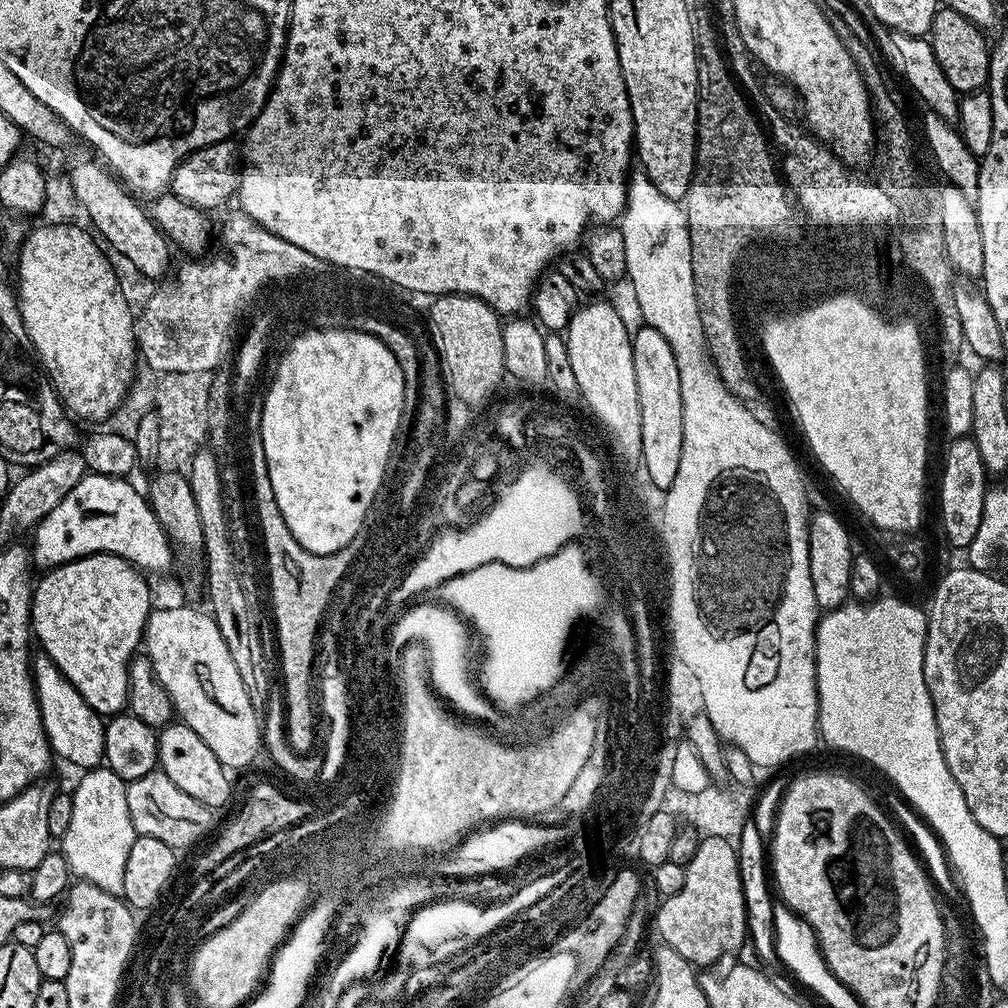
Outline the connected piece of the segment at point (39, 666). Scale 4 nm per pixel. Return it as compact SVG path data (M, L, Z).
M40 654L31 661L32 674L36 686L36 700L40 704L40 713L44 723L44 732L48 736L48 745L53 753L64 760L69 760L79 770L101 767L104 758L105 721L74 690L74 686L54 666L49 656Z

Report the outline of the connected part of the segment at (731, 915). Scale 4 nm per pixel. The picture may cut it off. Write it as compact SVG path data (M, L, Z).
M720 834L705 835L698 846L698 854L690 858L684 870L684 885L678 894L665 896L659 902L660 909L655 909L654 924L667 947L673 948L686 962L697 969L704 970L719 958L723 952L732 952L740 944L740 939L748 936L748 911L744 905L744 887L740 877L740 857L737 849Z

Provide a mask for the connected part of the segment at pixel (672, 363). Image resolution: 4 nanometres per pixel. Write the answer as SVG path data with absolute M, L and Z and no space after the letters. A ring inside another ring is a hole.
M647 326L631 333L632 353L634 354L634 382L638 382L638 406L642 410L642 450L639 459L647 467L654 485L667 490L678 474L678 462L682 462L682 386L678 378L678 362L670 342L658 334L658 330Z

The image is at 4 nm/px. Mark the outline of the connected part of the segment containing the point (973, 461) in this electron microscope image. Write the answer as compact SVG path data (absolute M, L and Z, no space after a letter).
M956 438L944 452L944 473L940 476L940 520L944 523L944 532L954 547L967 549L978 534L984 509L984 493L990 484L990 474L984 469L982 454L970 438Z

